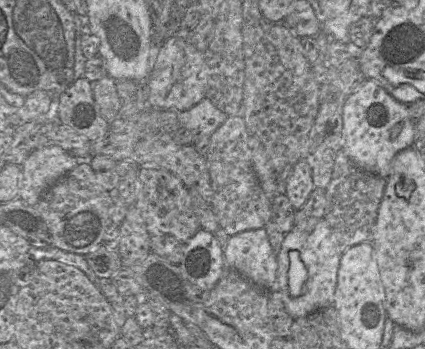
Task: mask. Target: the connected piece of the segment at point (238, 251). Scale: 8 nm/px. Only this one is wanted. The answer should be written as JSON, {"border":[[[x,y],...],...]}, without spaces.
{"border":[[[265,229],[231,236],[224,256],[227,266],[254,284],[270,294],[279,291],[278,255],[273,251]]]}

